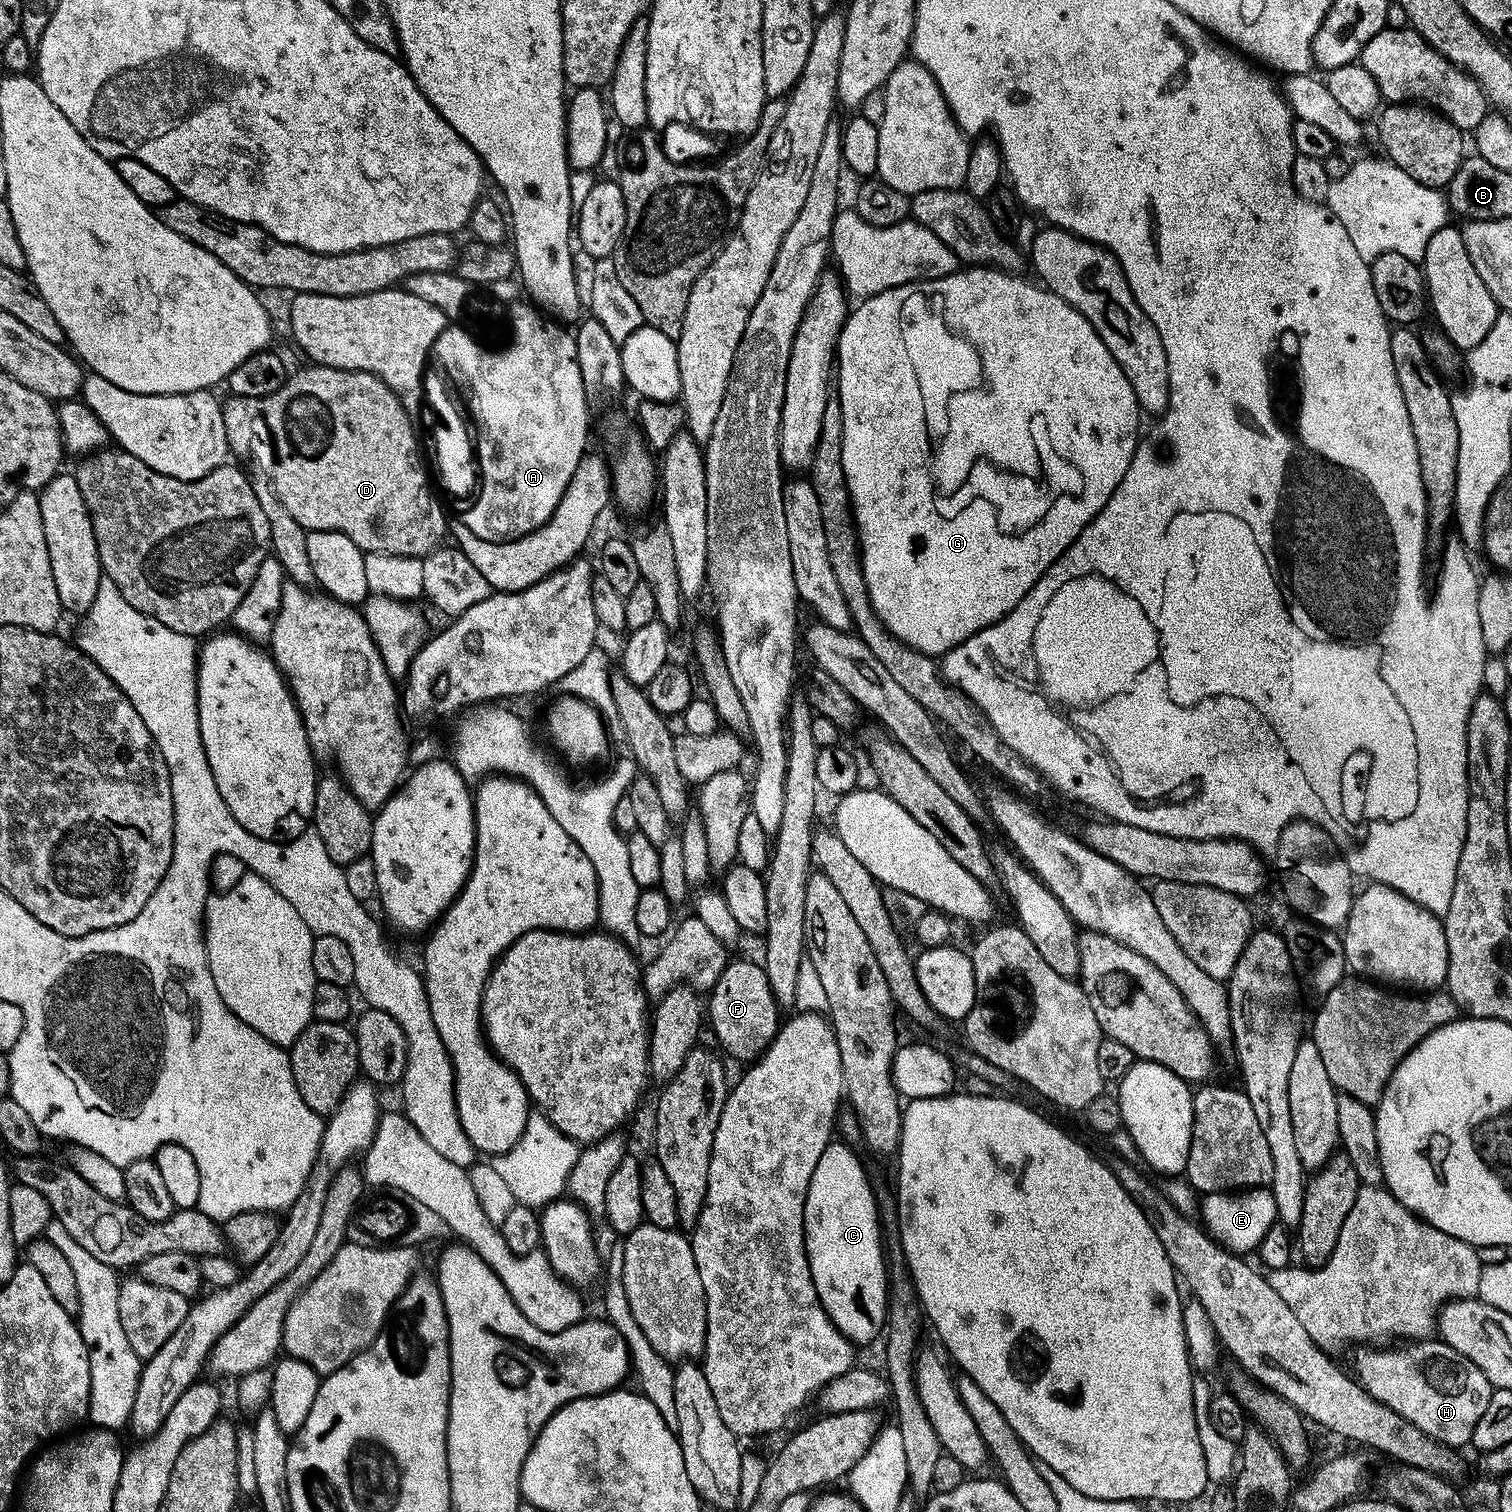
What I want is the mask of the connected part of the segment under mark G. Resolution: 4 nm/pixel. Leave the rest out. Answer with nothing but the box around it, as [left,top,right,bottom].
[836,266,1142,658]

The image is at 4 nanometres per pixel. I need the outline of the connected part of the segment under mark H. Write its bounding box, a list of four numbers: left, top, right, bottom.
[1355,1338,1492,1450]

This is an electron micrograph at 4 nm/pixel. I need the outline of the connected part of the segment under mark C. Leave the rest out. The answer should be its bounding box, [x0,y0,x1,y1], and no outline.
[804,1143,888,1346]

